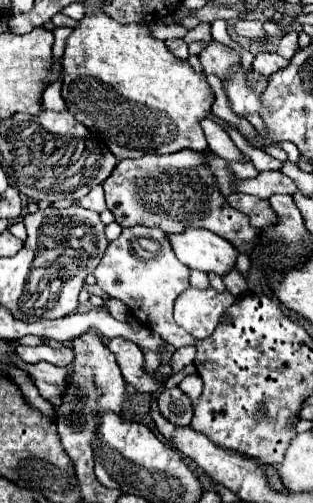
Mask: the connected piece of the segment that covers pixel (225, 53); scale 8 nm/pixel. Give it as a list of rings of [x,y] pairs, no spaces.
[[[212,41],[200,53],[200,61],[202,61],[204,73],[216,75],[220,79],[220,77],[224,77],[224,69],[232,69],[232,65],[236,65],[236,61],[240,61],[240,53],[236,53],[232,47],[226,47],[218,41]]]

